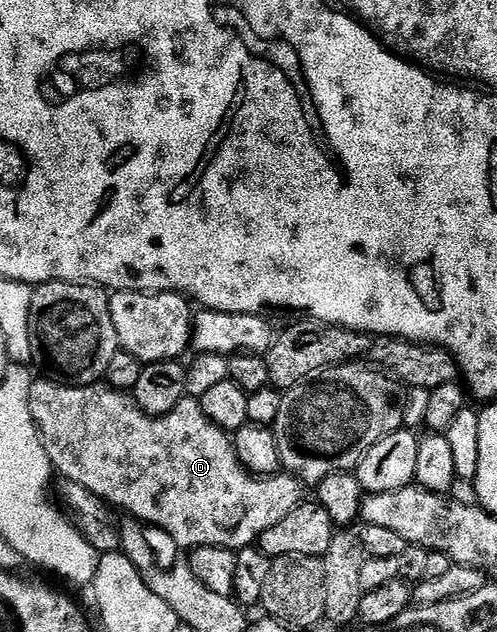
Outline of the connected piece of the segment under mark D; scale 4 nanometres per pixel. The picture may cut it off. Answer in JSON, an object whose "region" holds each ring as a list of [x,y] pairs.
{"region":[[[53,378],[41,379],[36,381],[35,384],[29,385],[30,413],[38,428],[38,436],[42,439],[42,445],[48,454],[53,471],[59,477],[80,482],[80,486],[88,486],[88,490],[92,490],[92,494],[96,494],[101,500],[107,500],[110,505],[123,513],[126,511],[127,517],[141,520],[143,525],[146,526],[155,524],[156,527],[163,528],[180,547],[186,548],[185,550],[196,548],[232,548],[237,550],[257,545],[259,538],[264,534],[264,530],[276,526],[276,522],[280,522],[280,518],[288,518],[288,514],[292,514],[292,510],[296,510],[304,503],[304,496],[302,496],[304,485],[297,476],[275,474],[265,477],[255,476],[254,473],[249,472],[240,462],[238,451],[234,449],[231,433],[224,431],[220,426],[216,426],[216,422],[212,422],[208,418],[208,414],[204,414],[202,405],[197,399],[183,398],[170,413],[163,416],[150,416],[140,408],[133,395],[119,392],[118,389],[111,388],[105,383],[77,385],[63,384]]]}

